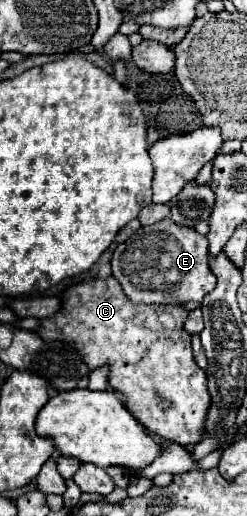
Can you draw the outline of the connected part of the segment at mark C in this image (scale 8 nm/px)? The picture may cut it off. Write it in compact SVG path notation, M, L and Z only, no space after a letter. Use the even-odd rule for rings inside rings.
M114 276L106 280L80 282L70 286L62 300L62 310L50 318L44 318L38 334L46 340L60 340L72 344L84 356L90 370L108 364L110 366L110 386L124 394L126 408L140 420L152 434L178 442L180 446L194 446L202 440L202 426L206 424L206 410L210 410L210 392L206 390L206 372L196 364L190 346L190 334L184 330L184 320L188 310L182 306L162 306L162 304L138 304L134 306L122 292Z

